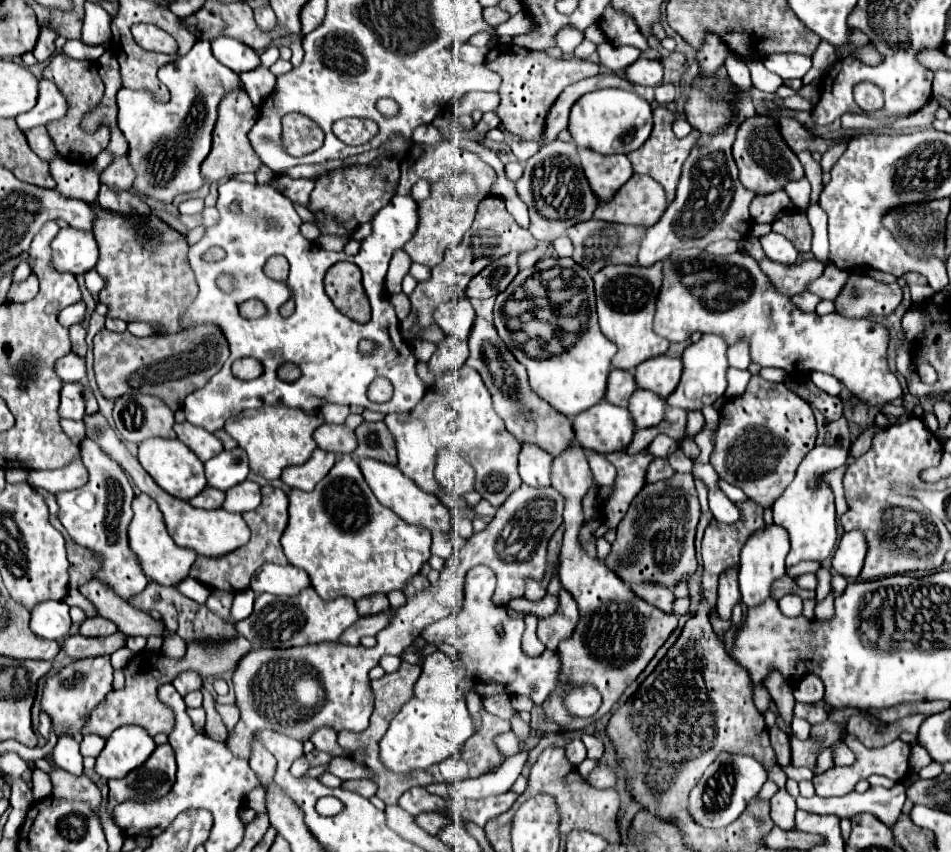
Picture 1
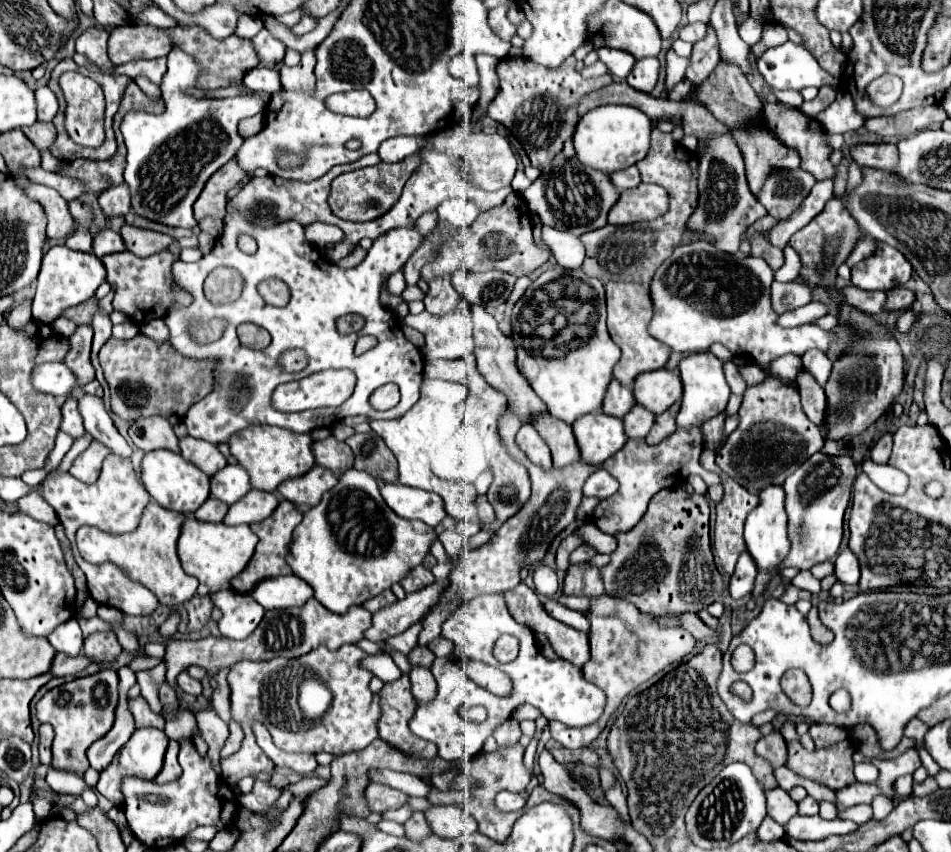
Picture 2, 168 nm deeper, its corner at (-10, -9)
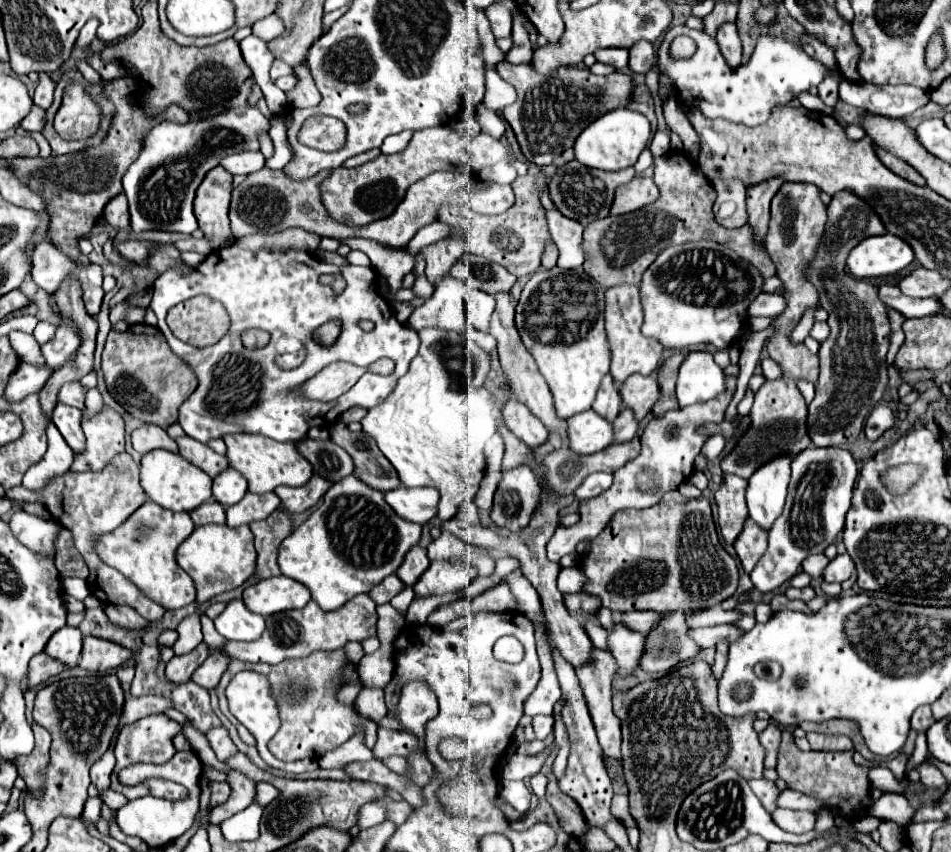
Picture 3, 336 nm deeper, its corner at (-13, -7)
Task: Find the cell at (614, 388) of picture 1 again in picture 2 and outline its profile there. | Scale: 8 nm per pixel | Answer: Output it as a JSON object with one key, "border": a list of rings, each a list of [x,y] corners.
{"border":[[[612,379],[610,387],[608,387],[608,395],[604,399],[602,411],[606,415],[616,415],[616,417],[622,419],[632,409],[634,403],[636,403],[636,399],[634,399],[632,389],[630,387],[624,387],[620,381]]]}

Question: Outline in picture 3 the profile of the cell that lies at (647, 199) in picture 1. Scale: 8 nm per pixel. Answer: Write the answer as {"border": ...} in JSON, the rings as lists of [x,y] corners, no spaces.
{"border":[[[635,177],[625,185],[619,185],[615,191],[615,201],[611,207],[613,215],[623,215],[635,209],[641,209],[641,205],[647,205],[659,197],[659,189],[653,183],[653,179],[647,177]]]}

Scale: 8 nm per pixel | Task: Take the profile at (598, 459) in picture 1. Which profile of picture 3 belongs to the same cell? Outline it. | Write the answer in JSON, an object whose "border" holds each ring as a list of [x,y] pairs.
{"border":[[[591,473],[577,489],[575,489],[575,497],[581,501],[581,499],[591,499],[591,497],[597,497],[601,495],[605,489],[611,487],[611,481],[613,477],[609,473]]]}

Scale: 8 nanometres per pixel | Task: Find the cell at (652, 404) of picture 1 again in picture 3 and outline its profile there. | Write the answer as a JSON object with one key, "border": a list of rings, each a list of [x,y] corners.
{"border":[[[621,409],[621,415],[613,421],[613,443],[625,443],[631,441],[637,435],[639,423],[635,421],[631,409]]]}

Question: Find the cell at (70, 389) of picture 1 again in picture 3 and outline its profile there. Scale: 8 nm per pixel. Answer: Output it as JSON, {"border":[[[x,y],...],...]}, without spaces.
{"border":[[[57,405],[51,415],[51,421],[59,429],[59,433],[63,435],[67,445],[73,449],[73,453],[85,451],[85,437],[83,437],[83,429],[79,425],[79,421],[81,421],[79,409],[69,407],[69,405]]]}

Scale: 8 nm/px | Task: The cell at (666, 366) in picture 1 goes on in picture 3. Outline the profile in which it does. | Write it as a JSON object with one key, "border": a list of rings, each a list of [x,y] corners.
{"border":[[[631,375],[621,387],[621,401],[625,407],[629,407],[635,415],[637,421],[641,421],[655,405],[659,399],[659,385],[653,375],[643,377],[643,375]]]}

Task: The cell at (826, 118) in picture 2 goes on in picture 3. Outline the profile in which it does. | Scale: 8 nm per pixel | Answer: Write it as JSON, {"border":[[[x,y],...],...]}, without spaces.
{"border":[[[849,83],[839,85],[839,97],[863,111],[903,119],[931,101],[931,93],[915,85],[871,85]]]}

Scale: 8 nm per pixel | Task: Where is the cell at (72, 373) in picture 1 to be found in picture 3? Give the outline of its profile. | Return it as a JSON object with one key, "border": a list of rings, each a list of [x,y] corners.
{"border":[[[21,363],[21,365],[11,373],[11,377],[7,379],[3,397],[5,397],[7,401],[21,401],[27,393],[37,393],[37,391],[41,389],[43,381],[47,381],[49,375],[51,375],[51,369],[49,369],[49,367],[35,369],[33,365]]]}

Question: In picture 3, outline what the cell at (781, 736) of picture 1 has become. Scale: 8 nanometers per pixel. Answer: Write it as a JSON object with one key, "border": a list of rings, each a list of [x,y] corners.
{"border":[[[769,723],[761,733],[759,733],[761,745],[767,749],[767,759],[765,767],[775,767],[777,765],[777,751],[779,751],[779,741],[781,741],[781,731],[775,723]]]}

